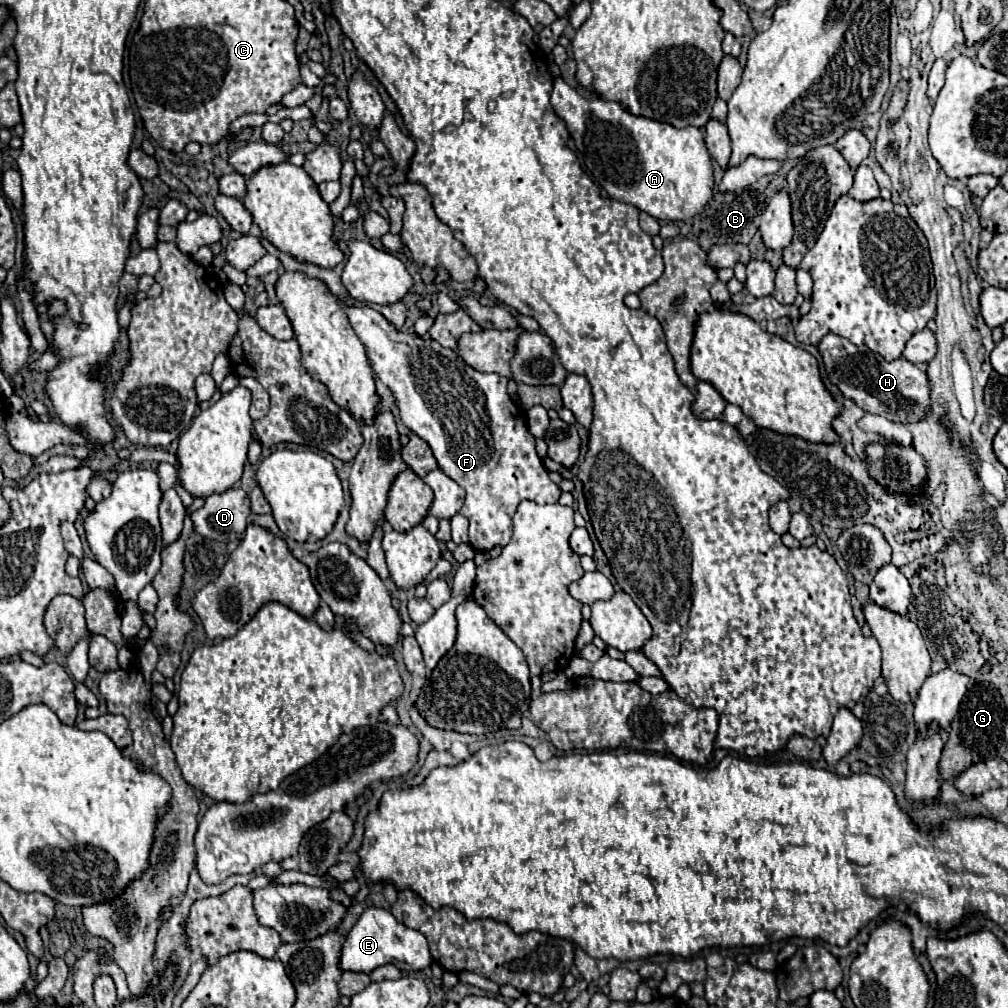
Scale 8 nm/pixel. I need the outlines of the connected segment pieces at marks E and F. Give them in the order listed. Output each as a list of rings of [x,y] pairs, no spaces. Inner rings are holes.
[[[366,908],[364,914],[354,924],[354,928],[348,932],[348,938],[340,956],[340,968],[368,974],[374,968],[384,964],[394,964],[398,970],[404,970],[404,972],[416,972],[430,966],[432,956],[428,952],[424,934],[420,934],[418,930],[406,928],[384,908]]]
[[[342,304],[342,308],[346,310],[358,338],[366,346],[366,354],[376,376],[392,390],[400,408],[402,422],[416,436],[428,442],[440,470],[466,490],[466,500],[460,508],[460,514],[470,520],[470,546],[474,546],[476,552],[490,552],[496,546],[504,548],[510,542],[512,516],[522,500],[532,500],[536,504],[558,502],[562,492],[548,478],[548,472],[536,454],[534,436],[528,432],[526,416],[514,406],[512,398],[506,392],[508,378],[498,374],[484,374],[470,368],[458,358],[454,350],[440,346],[428,334],[424,338],[418,338],[412,332],[398,332],[382,314],[374,312],[368,306],[358,308]]]

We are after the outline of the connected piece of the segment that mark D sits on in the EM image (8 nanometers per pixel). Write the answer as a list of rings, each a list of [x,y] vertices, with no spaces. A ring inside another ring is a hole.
[[[230,488],[224,494],[212,494],[206,504],[192,512],[194,528],[212,540],[240,540],[250,516],[250,498],[242,488]]]

